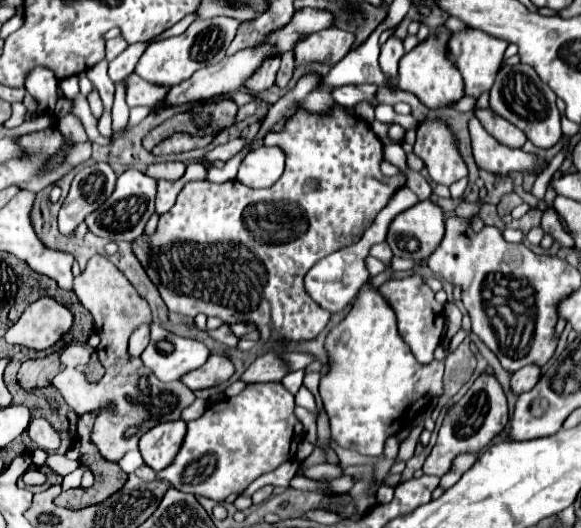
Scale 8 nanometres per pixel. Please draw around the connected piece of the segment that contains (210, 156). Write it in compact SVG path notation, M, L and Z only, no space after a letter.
M237 137L237 139L233 139L233 141L229 141L229 143L225 143L225 145L219 145L219 147L215 147L213 151L209 151L209 153L205 155L205 163L209 165L209 163L213 163L215 159L227 161L227 159L231 159L233 155L237 155L243 147L247 147L247 145L251 145L251 143L253 143L253 139Z

